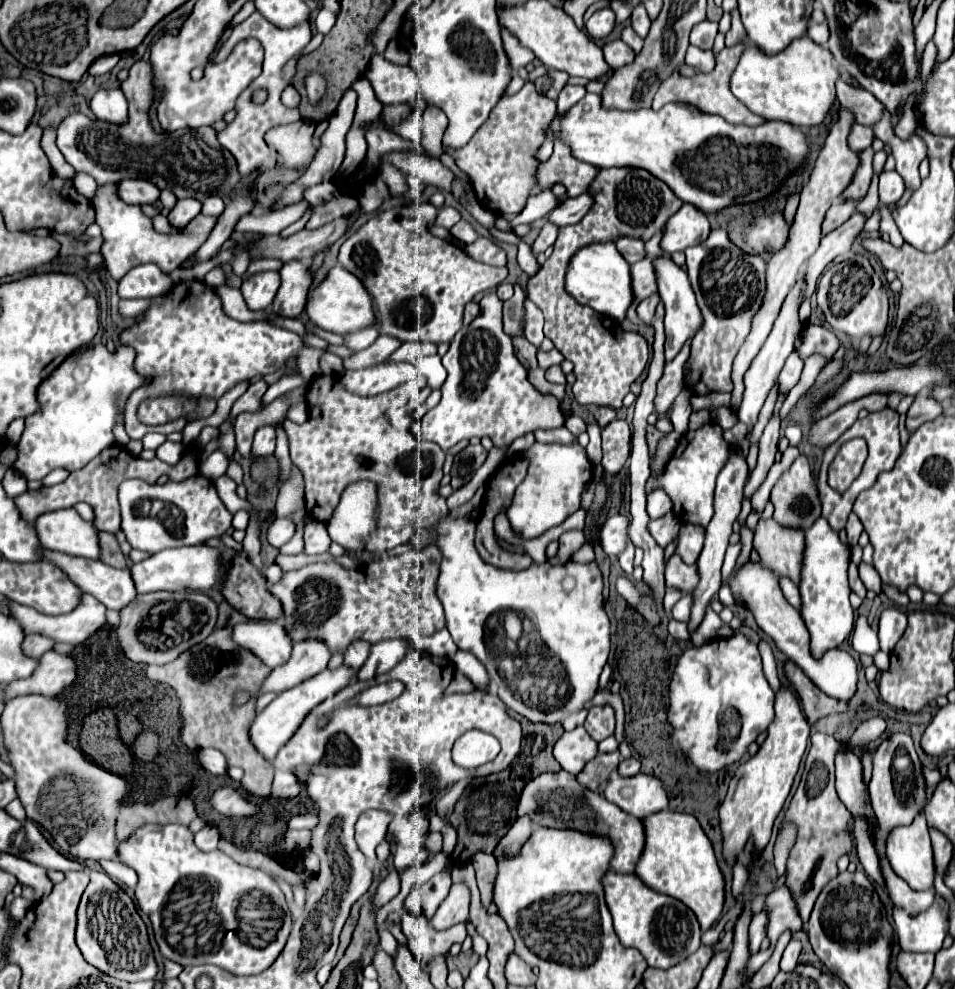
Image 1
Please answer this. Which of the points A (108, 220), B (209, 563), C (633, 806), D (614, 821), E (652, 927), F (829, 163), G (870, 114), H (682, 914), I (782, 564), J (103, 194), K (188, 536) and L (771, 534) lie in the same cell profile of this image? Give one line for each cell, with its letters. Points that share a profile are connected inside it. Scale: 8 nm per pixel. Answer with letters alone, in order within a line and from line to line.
A J
B
C
D
E H
F
G
I L
K

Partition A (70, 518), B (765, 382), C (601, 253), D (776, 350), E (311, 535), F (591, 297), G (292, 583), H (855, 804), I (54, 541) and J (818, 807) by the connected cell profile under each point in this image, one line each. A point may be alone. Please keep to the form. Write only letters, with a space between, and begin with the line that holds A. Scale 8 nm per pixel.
A I
B D
C F
E
G
H
J

